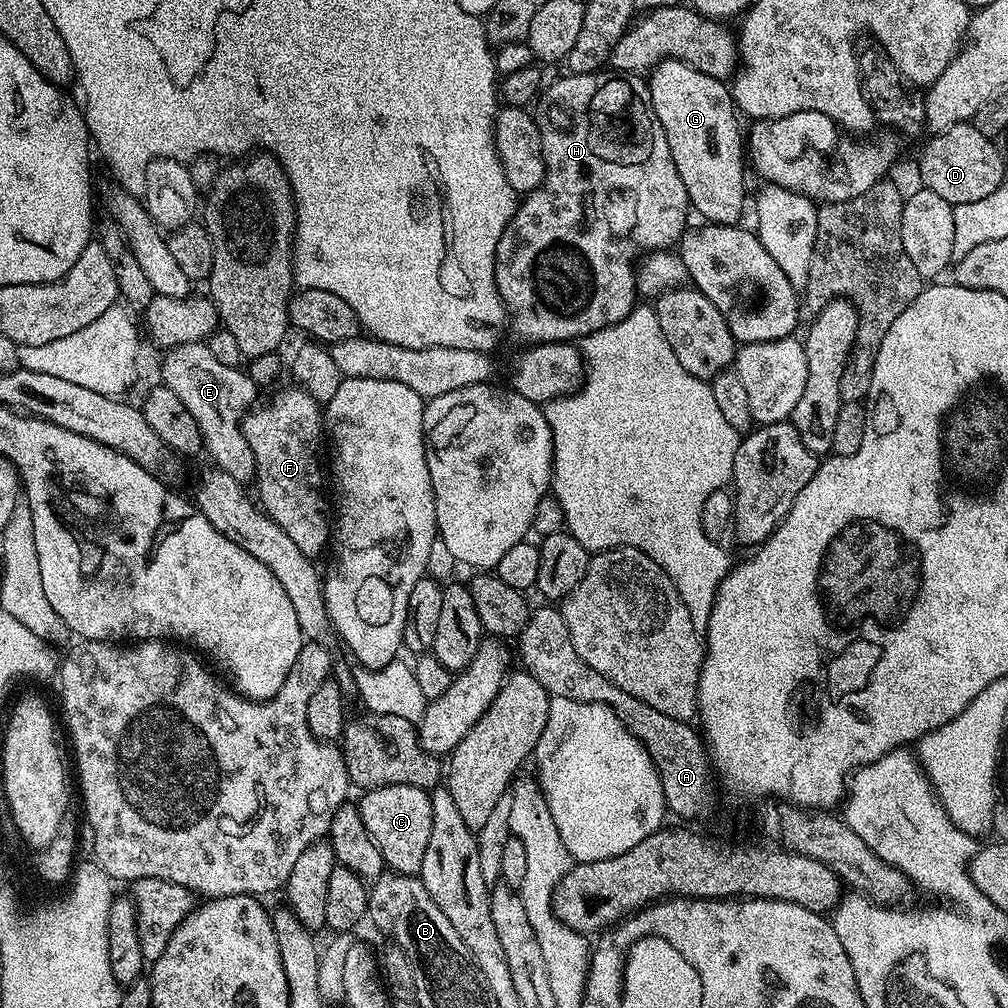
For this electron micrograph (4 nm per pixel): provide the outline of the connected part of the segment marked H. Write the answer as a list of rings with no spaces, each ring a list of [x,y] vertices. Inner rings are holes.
[[[601,70],[586,74],[564,74],[561,80],[550,84],[541,91],[538,103],[534,108],[536,125],[542,138],[544,180],[540,183],[539,188],[527,193],[517,203],[516,212],[510,218],[510,222],[498,242],[498,250],[494,258],[494,278],[498,286],[498,294],[504,300],[506,316],[510,321],[510,332],[513,332],[518,339],[525,340],[523,343],[528,346],[576,342],[592,332],[622,322],[622,318],[626,318],[632,313],[632,309],[638,303],[636,288],[638,261],[647,253],[671,249],[684,235],[690,224],[688,221],[690,205],[686,186],[682,186],[682,178],[678,178],[674,158],[670,158],[670,146],[666,142],[662,122],[658,122],[658,114],[654,114],[648,80],[640,74]]]

